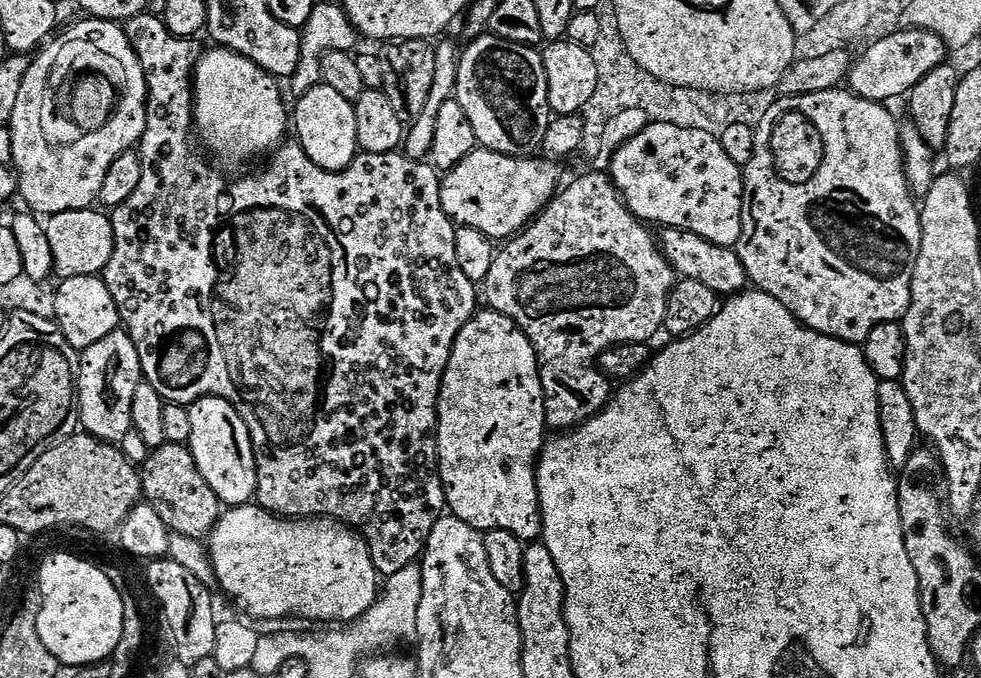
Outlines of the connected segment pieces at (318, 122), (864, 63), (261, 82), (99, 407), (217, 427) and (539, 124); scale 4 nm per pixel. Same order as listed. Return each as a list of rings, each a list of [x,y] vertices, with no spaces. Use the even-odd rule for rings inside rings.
[[[320,83],[313,86],[307,93],[299,97],[294,104],[294,136],[298,141],[300,148],[306,150],[306,154],[318,166],[322,166],[327,172],[342,172],[352,164],[358,155],[356,147],[356,119],[354,118],[355,103],[346,98],[342,98],[342,94],[338,94],[338,90],[334,90],[334,86]]]
[[[905,27],[884,36],[881,40],[873,40],[861,56],[855,57],[847,83],[851,91],[867,100],[893,102],[899,96],[907,97],[930,70],[942,66],[949,59],[950,49],[938,38],[938,34],[927,32],[921,28]]]
[[[219,46],[201,55],[194,73],[194,128],[228,164],[244,164],[255,156],[267,157],[285,143],[284,135],[290,132],[290,108],[284,105],[281,85],[275,76],[262,70],[250,58]]]
[[[117,330],[106,334],[102,342],[83,349],[78,356],[78,420],[89,436],[119,445],[128,432],[133,431],[132,407],[134,394],[142,382],[138,350],[127,332]]]
[[[204,396],[201,400],[187,405],[189,414],[190,434],[187,447],[192,449],[194,462],[198,462],[198,470],[206,482],[210,482],[210,490],[218,494],[221,505],[239,506],[253,503],[256,495],[256,455],[250,438],[250,430],[246,422],[238,414],[238,410],[230,402],[217,396]]]
[[[491,34],[475,37],[469,44],[472,45],[465,50],[464,57],[461,55],[458,60],[454,99],[462,106],[462,110],[466,110],[470,126],[474,126],[477,145],[491,152],[521,158],[539,153],[544,146],[546,130],[554,118],[543,55],[536,48],[522,46],[518,42],[506,42]]]

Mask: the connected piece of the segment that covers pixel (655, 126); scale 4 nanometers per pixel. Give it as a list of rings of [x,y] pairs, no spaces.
[[[649,122],[610,157],[610,164],[616,191],[641,222],[693,232],[723,248],[739,245],[744,225],[744,173],[741,165],[730,162],[730,154],[722,150],[717,137],[702,130]]]

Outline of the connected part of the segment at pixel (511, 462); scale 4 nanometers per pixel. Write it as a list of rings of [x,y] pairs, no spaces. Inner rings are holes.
[[[491,310],[477,311],[475,316],[468,319],[466,326],[462,326],[462,330],[456,336],[456,341],[452,343],[452,353],[440,383],[440,400],[436,404],[436,459],[440,469],[440,481],[444,484],[444,503],[451,515],[457,516],[459,520],[466,522],[472,528],[477,528],[481,534],[497,528],[498,530],[506,530],[525,542],[536,542],[541,539],[544,523],[540,517],[536,465],[540,453],[546,447],[545,414],[546,406],[544,405],[544,391],[540,377],[540,363],[530,338],[510,318]]]

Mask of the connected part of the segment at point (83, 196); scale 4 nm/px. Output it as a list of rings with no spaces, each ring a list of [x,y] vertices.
[[[83,19],[78,21],[65,36],[57,35],[51,43],[39,49],[38,55],[35,57],[37,60],[33,59],[29,63],[26,74],[22,78],[22,86],[18,90],[18,98],[10,121],[12,137],[14,138],[14,158],[11,167],[14,169],[14,175],[18,181],[19,199],[24,199],[29,204],[25,205],[33,213],[44,218],[70,210],[93,207],[102,190],[102,182],[106,182],[106,174],[110,170],[110,166],[114,166],[114,158],[118,158],[124,152],[133,151],[139,145],[140,139],[144,137],[146,122],[148,121],[148,79],[144,73],[142,62],[134,50],[134,46],[129,42],[128,35],[124,33],[123,27],[115,20]]]

